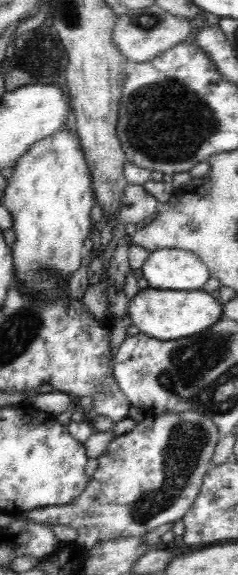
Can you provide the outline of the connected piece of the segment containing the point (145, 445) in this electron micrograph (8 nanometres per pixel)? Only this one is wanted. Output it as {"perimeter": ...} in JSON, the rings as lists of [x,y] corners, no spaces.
{"perimeter":[[[193,410],[163,412],[159,415],[149,413],[129,433],[113,438],[97,457],[98,467],[83,489],[83,494],[72,503],[39,507],[23,514],[17,513],[16,516],[35,522],[72,527],[77,530],[75,542],[79,548],[85,550],[90,550],[95,543],[106,539],[143,536],[165,523],[174,523],[187,513],[200,493],[203,477],[220,437],[215,422]]]}

